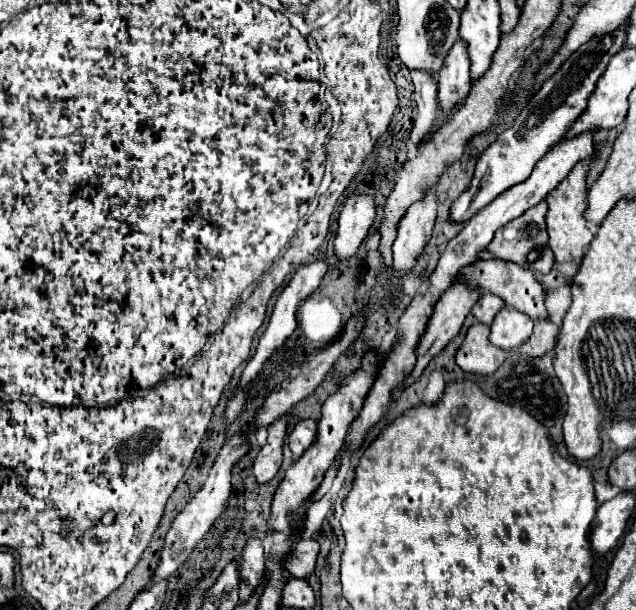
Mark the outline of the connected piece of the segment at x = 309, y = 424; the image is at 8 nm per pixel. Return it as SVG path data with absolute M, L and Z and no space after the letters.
M314 419L298 421L288 435L288 447L290 447L292 455L300 457L308 449L308 443L312 443L314 435L316 435L316 421Z

